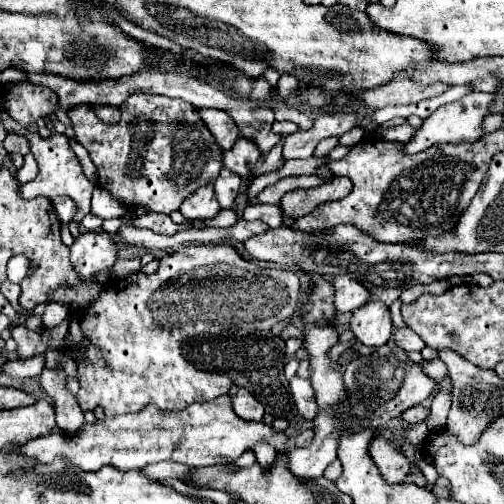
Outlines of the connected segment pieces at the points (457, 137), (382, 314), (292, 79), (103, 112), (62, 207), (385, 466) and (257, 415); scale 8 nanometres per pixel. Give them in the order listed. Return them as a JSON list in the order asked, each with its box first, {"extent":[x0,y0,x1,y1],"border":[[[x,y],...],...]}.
[{"extent":[405,91,495,153],"border":[[[473,91],[469,95],[465,95],[461,101],[455,101],[455,103],[449,103],[449,105],[443,105],[439,107],[433,115],[429,115],[423,125],[417,129],[415,137],[405,143],[405,153],[419,153],[435,143],[461,143],[461,141],[471,141],[475,143],[477,139],[483,137],[483,131],[481,131],[481,123],[483,119],[489,115],[489,105],[495,97],[491,93],[479,93],[479,91]]]},{"extent":[351,299,393,345],"border":[[[371,299],[353,313],[351,331],[363,345],[385,345],[393,335],[389,309],[383,303],[379,303],[379,299]]]},{"extent":[277,74,298,100],"border":[[[283,74],[279,78],[277,84],[277,91],[283,99],[287,100],[291,96],[291,93],[295,92],[295,89],[298,87],[298,80],[295,76],[289,74]]]},{"extent":[97,107,119,125],"border":[[[97,107],[97,115],[99,115],[105,123],[109,123],[109,125],[113,125],[113,123],[119,121],[119,109],[111,109],[111,107]]]},{"extent":[53,197,77,225],"border":[[[59,197],[59,199],[55,199],[55,201],[53,201],[53,207],[57,217],[59,217],[59,221],[61,221],[63,225],[67,225],[67,223],[73,219],[75,211],[77,211],[75,201],[73,201],[71,197]]]},{"extent":[369,435,411,483],"border":[[[379,435],[373,439],[369,453],[371,453],[375,465],[379,467],[381,475],[385,477],[385,481],[389,481],[389,483],[405,481],[405,477],[411,469],[411,461],[395,447],[395,443],[391,443]]]},{"extent":[233,389,263,421],"border":[[[247,389],[237,391],[237,395],[233,397],[233,409],[245,421],[261,421],[263,419],[263,405]]]}]

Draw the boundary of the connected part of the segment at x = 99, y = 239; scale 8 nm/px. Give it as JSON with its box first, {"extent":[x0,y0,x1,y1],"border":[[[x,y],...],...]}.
{"extent":[71,231,117,281],"border":[[[87,231],[71,245],[71,265],[81,281],[93,279],[99,271],[111,271],[117,261],[117,243],[105,231]]]}

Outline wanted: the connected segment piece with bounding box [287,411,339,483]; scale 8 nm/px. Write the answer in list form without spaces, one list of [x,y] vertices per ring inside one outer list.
[[[319,411],[315,423],[315,441],[305,447],[293,447],[287,451],[289,455],[289,471],[303,483],[311,479],[319,479],[325,467],[337,457],[339,433],[335,429],[335,419],[327,415],[327,411]]]

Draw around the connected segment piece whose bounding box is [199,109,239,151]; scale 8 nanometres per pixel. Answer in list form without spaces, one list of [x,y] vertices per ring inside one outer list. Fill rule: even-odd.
[[[201,109],[199,113],[201,113],[201,119],[205,121],[205,125],[215,135],[215,141],[219,143],[219,147],[223,151],[231,149],[239,137],[239,129],[237,129],[235,121],[231,119],[231,115],[227,115],[225,111],[219,111],[219,109]]]

